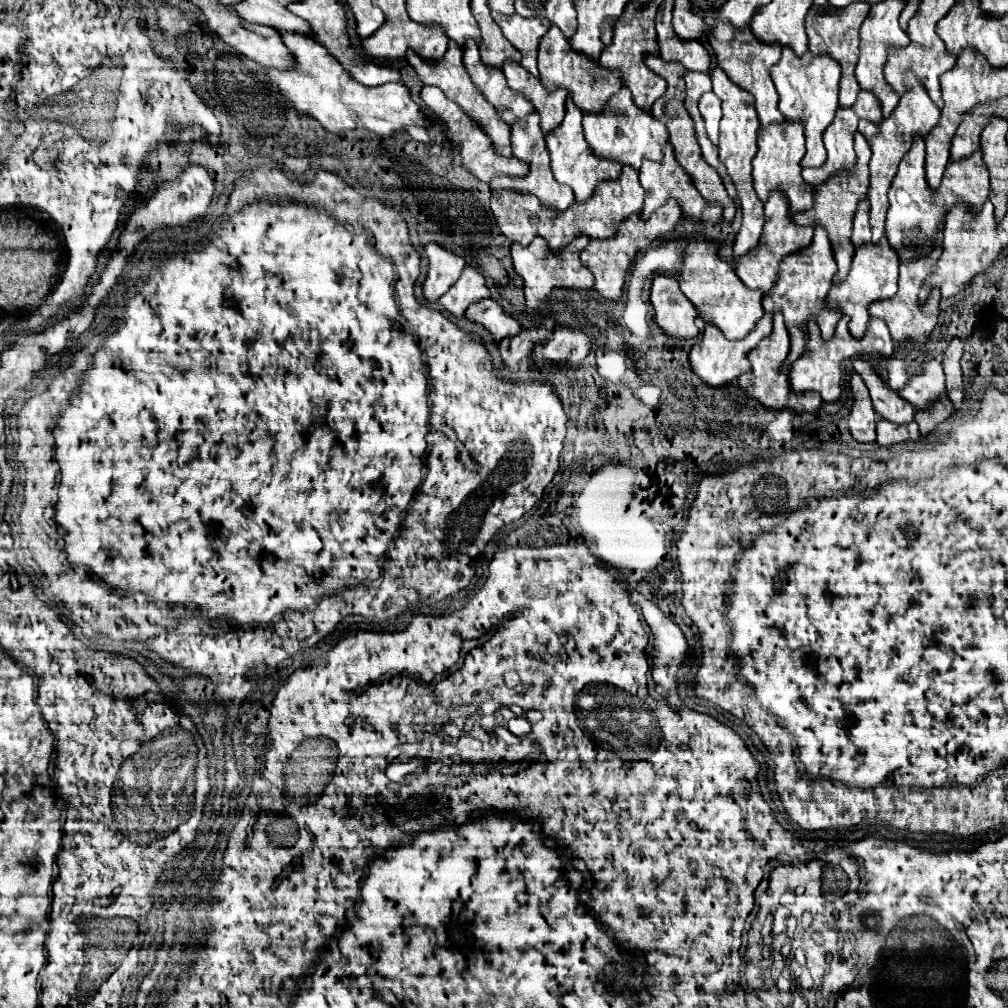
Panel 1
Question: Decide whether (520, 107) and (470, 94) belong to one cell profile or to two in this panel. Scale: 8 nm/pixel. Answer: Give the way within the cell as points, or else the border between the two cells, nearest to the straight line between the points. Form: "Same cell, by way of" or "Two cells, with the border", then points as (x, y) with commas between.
Two cells, with the border (463, 46), (463, 62), (474, 85), (482, 90), (484, 97), (496, 108), (496, 111), (504, 118), (504, 121), (507, 121), (508, 125), (511, 126)

